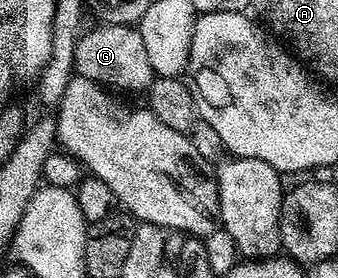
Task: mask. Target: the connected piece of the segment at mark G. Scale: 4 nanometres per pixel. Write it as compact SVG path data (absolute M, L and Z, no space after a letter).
M95 25L95 30L87 29L76 44L74 68L77 77L98 82L111 91L142 90L149 91L155 80L152 60L148 60L148 51L144 48L144 40L134 26Z

